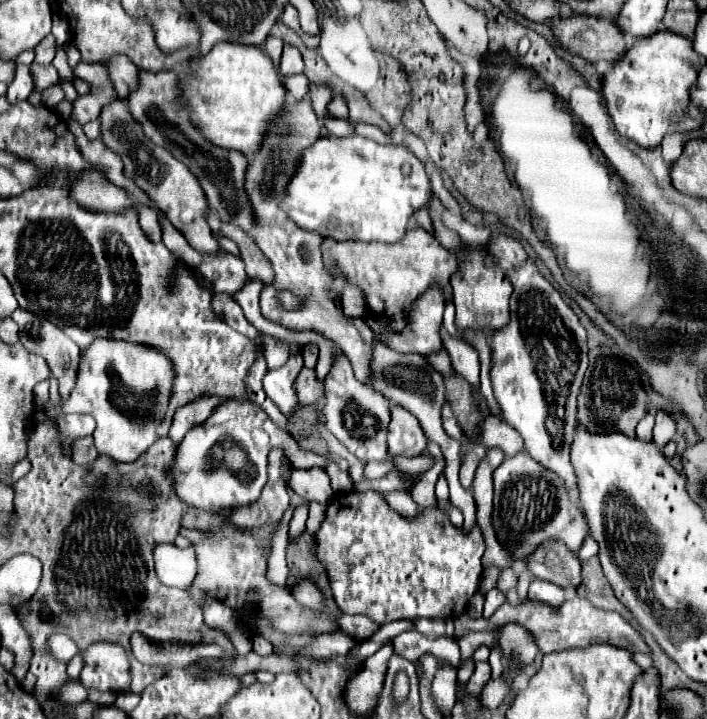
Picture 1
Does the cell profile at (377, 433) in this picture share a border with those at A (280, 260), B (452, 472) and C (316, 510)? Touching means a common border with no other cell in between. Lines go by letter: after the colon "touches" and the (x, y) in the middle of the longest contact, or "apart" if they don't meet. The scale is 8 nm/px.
A: touches (351, 365)
B: touches (377, 392)
C: apart

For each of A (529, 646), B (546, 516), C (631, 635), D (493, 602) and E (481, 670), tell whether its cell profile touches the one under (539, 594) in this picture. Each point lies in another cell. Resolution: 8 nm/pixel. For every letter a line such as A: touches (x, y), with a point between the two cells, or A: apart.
A: apart
B: apart
C: touches (547, 605)
D: apart
E: apart

